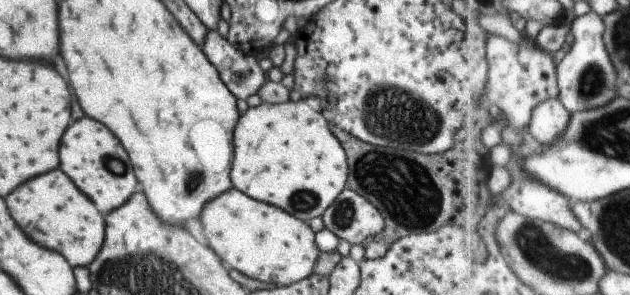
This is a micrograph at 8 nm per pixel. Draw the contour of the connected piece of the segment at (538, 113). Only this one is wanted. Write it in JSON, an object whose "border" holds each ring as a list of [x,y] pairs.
{"border":[[[551,98],[541,102],[533,110],[529,132],[542,146],[553,146],[553,142],[557,142],[565,134],[569,120],[571,113],[561,100]]]}

